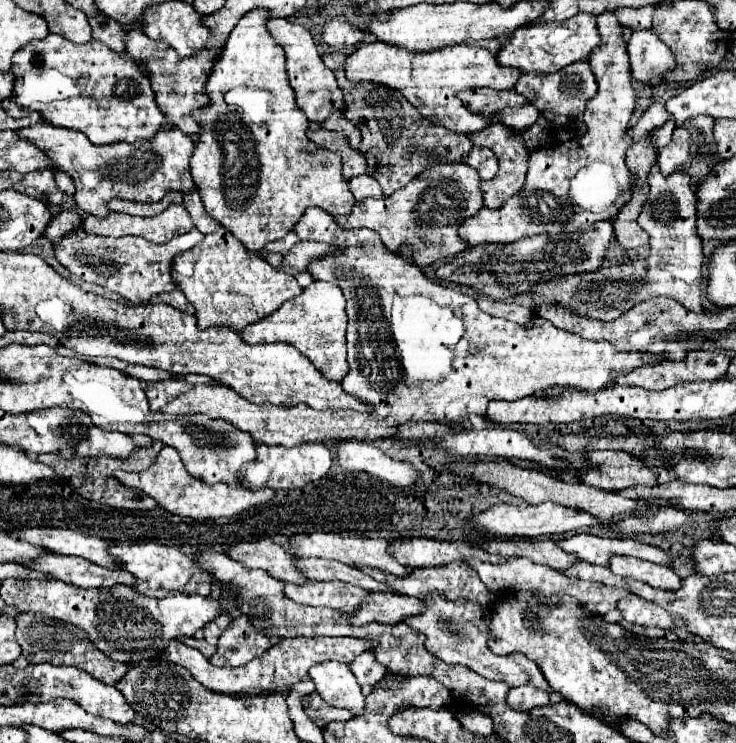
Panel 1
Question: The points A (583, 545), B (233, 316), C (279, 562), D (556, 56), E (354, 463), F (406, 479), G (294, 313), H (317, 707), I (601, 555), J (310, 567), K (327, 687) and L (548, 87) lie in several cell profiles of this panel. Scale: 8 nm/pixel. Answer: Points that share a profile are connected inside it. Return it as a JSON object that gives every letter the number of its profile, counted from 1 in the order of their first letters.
{"A":1,"B":2,"C":3,"D":4,"E":5,"F":5,"G":6,"H":7,"I":1,"J":8,"K":9,"L":10}

